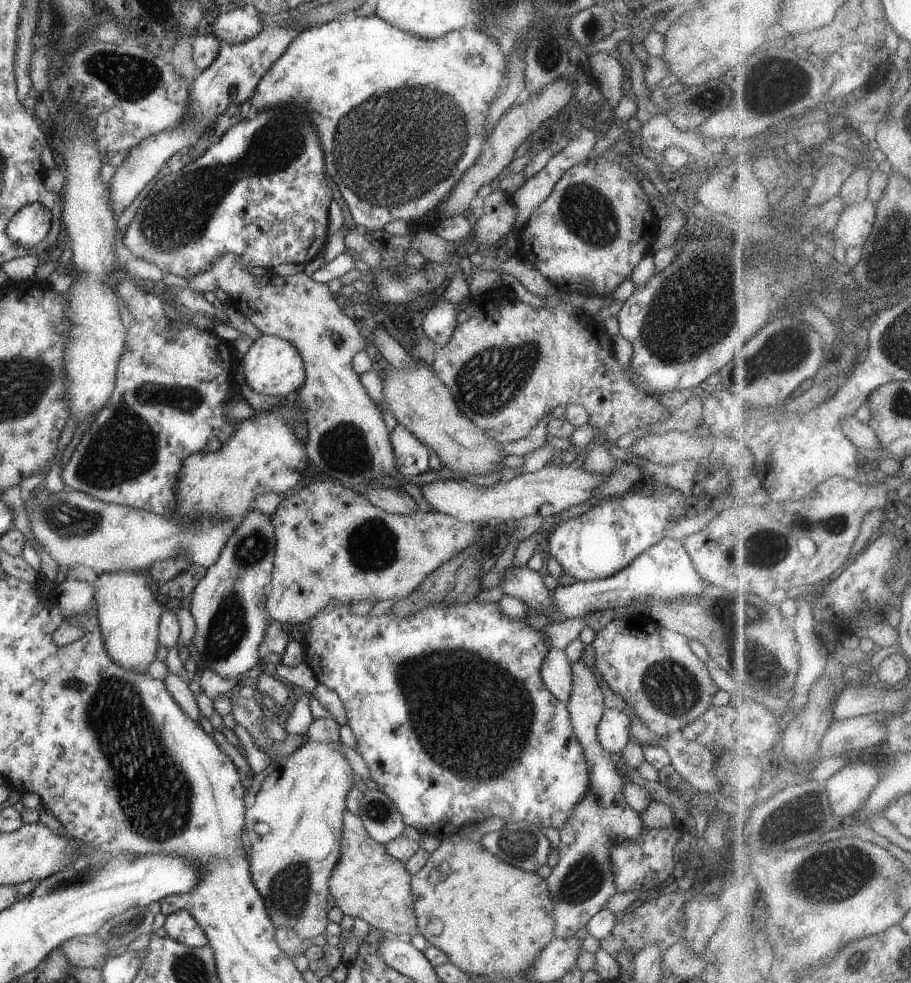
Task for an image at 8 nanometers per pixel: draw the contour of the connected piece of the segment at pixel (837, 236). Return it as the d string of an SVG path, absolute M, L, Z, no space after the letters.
M870 198L848 207L841 216L831 239L842 248L864 246L877 223L879 207Z

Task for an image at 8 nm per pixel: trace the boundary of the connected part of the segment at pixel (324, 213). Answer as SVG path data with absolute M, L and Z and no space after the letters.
M284 107L280 109L271 109L251 114L247 121L236 122L233 127L222 136L222 140L215 146L212 146L202 158L190 162L184 166L180 172L172 172L158 180L152 188L152 194L148 194L142 200L142 206L138 208L134 220L130 222L126 230L126 248L134 254L135 257L156 264L164 274L175 274L188 279L194 274L206 272L216 264L216 260L226 253L233 253L240 256L242 264L247 268L262 267L265 270L274 268L277 265L293 263L300 268L308 262L317 258L320 253L324 253L326 240L328 238L328 210L333 202L332 189L328 186L326 180L326 162L324 162L324 152L321 150L318 136L313 125L309 122L307 115L299 107Z

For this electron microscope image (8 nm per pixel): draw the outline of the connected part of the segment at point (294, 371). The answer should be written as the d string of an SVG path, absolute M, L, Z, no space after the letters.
M273 335L260 336L238 363L244 370L246 384L263 396L282 399L293 397L306 382L306 370L300 352L290 342Z

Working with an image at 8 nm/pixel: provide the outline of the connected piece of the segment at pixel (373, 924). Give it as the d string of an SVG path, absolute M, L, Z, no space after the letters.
M346 811L342 828L340 844L340 860L329 879L329 893L334 898L335 906L342 910L343 915L360 918L370 925L370 928L380 930L382 933L391 936L409 934L414 936L420 933L418 918L414 911L414 898L411 892L412 876L406 870L404 863L392 858L386 851L384 845L379 844L374 838L366 833L366 828L357 814Z

